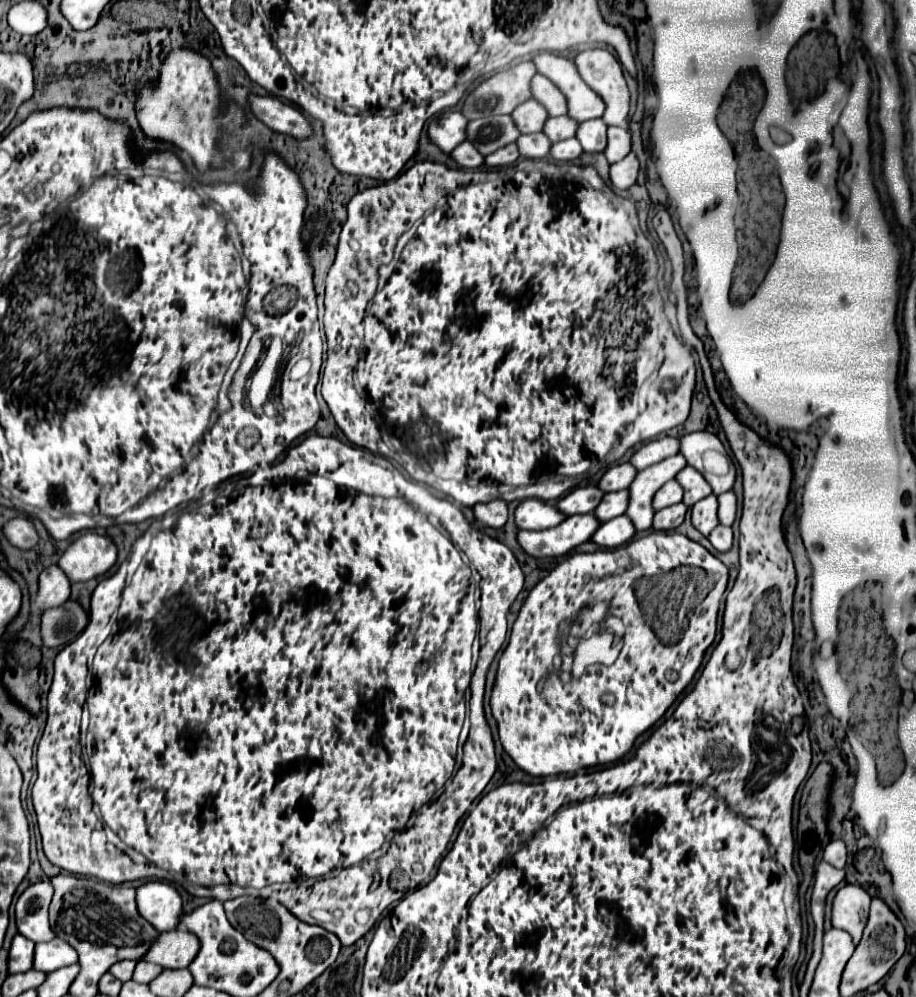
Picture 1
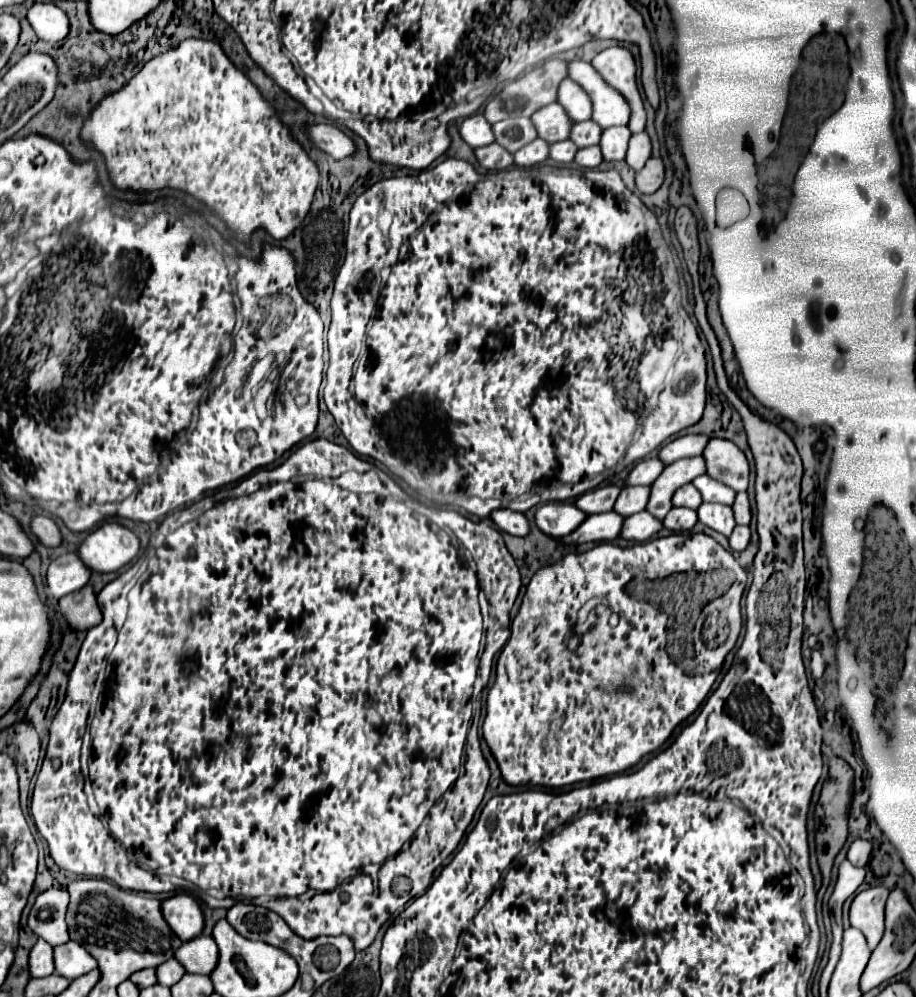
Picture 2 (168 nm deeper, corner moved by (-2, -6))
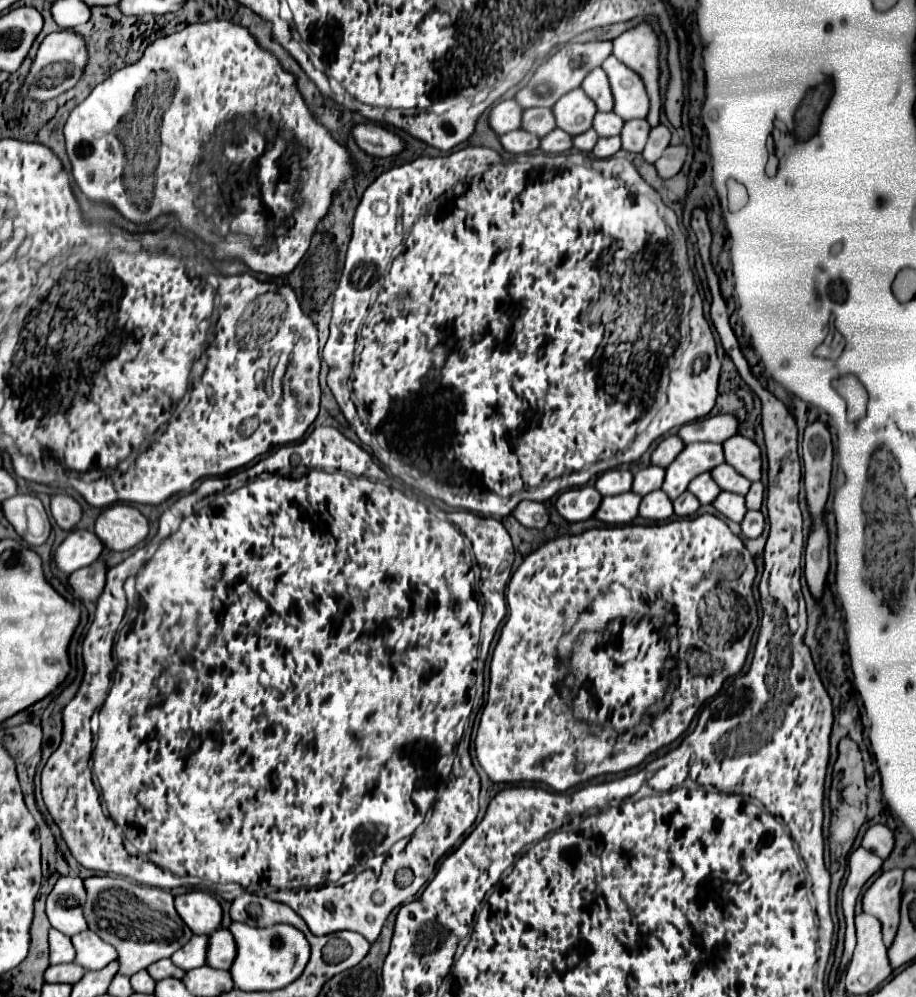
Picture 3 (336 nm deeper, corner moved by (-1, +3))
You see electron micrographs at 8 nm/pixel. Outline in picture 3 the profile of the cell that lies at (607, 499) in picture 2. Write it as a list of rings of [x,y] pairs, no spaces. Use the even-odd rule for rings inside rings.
[[[610,469],[596,479],[594,487],[602,495],[618,495],[618,493],[630,491],[632,481],[634,481],[634,475],[628,469]]]

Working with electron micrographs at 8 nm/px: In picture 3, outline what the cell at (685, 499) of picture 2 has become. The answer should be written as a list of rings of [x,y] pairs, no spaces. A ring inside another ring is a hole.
[[[702,473],[702,475],[694,477],[688,489],[698,497],[698,501],[700,501],[702,505],[710,505],[710,503],[720,495],[720,491],[722,491],[722,489],[714,483],[714,479],[712,479],[710,473]]]

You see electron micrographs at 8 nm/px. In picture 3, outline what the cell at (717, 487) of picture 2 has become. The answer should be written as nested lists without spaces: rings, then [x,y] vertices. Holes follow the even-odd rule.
[[[722,463],[720,467],[714,467],[712,471],[714,481],[724,489],[724,491],[732,491],[738,495],[746,495],[750,489],[750,481],[746,477],[742,477],[734,467],[730,467],[728,463]]]

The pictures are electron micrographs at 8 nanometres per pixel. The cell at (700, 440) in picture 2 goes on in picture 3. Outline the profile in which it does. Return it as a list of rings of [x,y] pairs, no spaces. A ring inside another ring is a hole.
[[[714,415],[714,417],[704,417],[694,423],[686,423],[680,427],[678,435],[682,441],[696,443],[696,441],[710,441],[710,443],[724,443],[726,439],[734,437],[738,433],[738,419],[736,415]]]

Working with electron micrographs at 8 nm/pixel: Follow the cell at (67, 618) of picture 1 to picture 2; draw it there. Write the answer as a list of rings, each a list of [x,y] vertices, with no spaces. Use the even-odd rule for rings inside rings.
[[[83,586],[81,590],[63,596],[59,600],[59,612],[75,632],[85,632],[101,622],[101,610],[91,586]]]

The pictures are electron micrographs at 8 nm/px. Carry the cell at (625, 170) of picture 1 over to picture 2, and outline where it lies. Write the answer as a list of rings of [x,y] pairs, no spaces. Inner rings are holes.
[[[649,158],[647,164],[635,174],[635,186],[641,194],[653,194],[663,182],[663,162],[659,158]]]

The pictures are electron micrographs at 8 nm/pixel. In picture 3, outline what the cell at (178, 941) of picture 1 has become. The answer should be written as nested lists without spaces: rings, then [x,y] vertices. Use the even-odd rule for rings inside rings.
[[[218,929],[210,935],[210,947],[208,947],[208,965],[214,969],[230,969],[230,963],[234,963],[236,947],[234,947],[234,935],[230,935],[228,929]]]

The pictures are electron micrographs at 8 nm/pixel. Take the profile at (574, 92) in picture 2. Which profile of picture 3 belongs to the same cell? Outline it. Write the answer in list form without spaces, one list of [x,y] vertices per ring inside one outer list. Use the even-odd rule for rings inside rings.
[[[594,69],[582,83],[582,89],[588,97],[594,99],[598,111],[612,111],[614,109],[614,95],[610,91],[610,83],[606,79],[606,71]]]

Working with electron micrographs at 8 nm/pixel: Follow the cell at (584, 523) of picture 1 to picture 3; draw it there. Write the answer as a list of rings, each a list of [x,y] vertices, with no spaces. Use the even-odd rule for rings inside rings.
[[[634,491],[604,497],[602,507],[596,511],[596,517],[610,525],[626,525],[638,517],[640,501],[642,501],[642,497],[636,495]]]

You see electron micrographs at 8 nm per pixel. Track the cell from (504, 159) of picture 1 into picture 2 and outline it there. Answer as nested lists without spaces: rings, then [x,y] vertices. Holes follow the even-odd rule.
[[[537,138],[533,140],[531,144],[523,146],[521,150],[517,150],[513,154],[513,164],[515,166],[535,166],[535,164],[541,164],[547,160],[547,142]]]

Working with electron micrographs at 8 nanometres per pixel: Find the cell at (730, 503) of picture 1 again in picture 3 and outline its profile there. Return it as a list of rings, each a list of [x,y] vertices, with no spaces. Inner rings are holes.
[[[758,481],[750,487],[748,495],[746,495],[746,503],[748,503],[748,509],[760,509],[762,507],[762,499],[764,499],[764,485]]]

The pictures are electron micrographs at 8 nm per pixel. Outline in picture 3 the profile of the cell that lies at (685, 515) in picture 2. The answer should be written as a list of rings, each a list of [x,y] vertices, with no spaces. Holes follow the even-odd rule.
[[[684,491],[676,501],[674,501],[674,513],[678,517],[690,517],[698,511],[700,507],[700,501],[690,493],[690,491]]]

